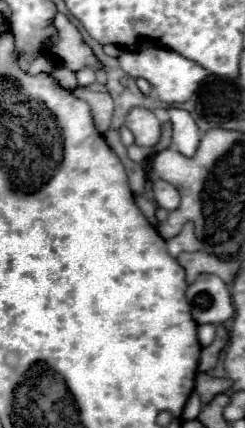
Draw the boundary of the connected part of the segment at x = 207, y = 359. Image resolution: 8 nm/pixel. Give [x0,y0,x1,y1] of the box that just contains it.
[198,328,228,372]

